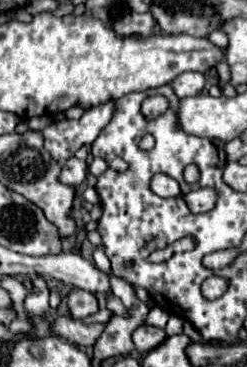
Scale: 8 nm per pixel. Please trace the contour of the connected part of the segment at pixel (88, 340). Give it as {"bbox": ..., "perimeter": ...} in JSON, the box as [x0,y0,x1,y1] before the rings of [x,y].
{"bbox":[53,308,111,346],"perimeter":[[[105,308],[83,320],[73,320],[69,316],[61,316],[55,320],[53,328],[61,338],[67,338],[71,344],[93,346],[97,342],[97,338],[101,336],[101,332],[105,330],[105,324],[109,322],[109,318],[111,318],[111,312]]]}

